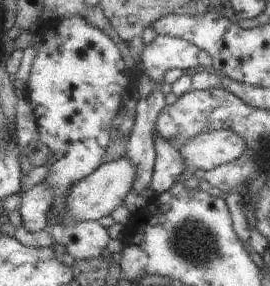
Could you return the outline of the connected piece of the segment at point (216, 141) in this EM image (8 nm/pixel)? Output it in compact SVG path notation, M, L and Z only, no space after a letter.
M228 128L221 130L212 130L211 132L202 132L200 135L189 139L188 143L177 147L182 158L185 159L186 169L188 171L200 170L201 173L210 173L219 166L236 161L245 154L246 146L243 139Z

